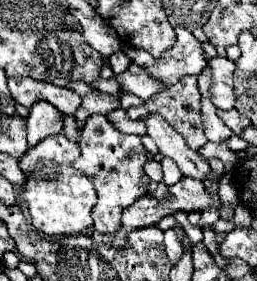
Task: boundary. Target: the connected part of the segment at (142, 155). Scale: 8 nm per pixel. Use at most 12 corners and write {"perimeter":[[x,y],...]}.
{"perimeter":[[106,116],[86,120],[76,168],[98,194],[94,228],[114,234],[148,194],[148,152]]}

